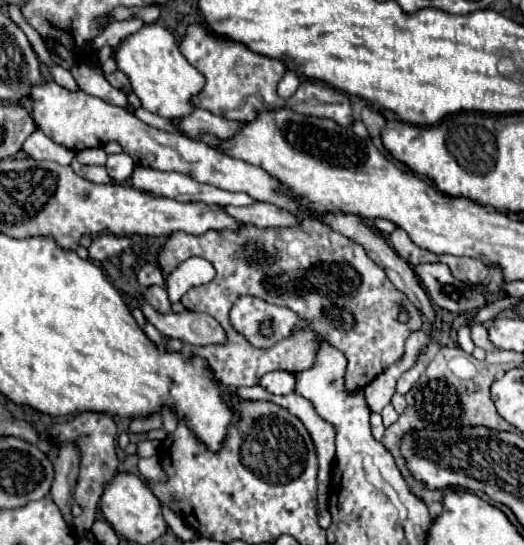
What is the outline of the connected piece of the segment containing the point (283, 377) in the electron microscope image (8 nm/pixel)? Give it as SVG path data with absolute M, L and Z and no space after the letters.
M270 371L260 377L260 385L276 395L288 395L294 391L294 375L288 371Z

